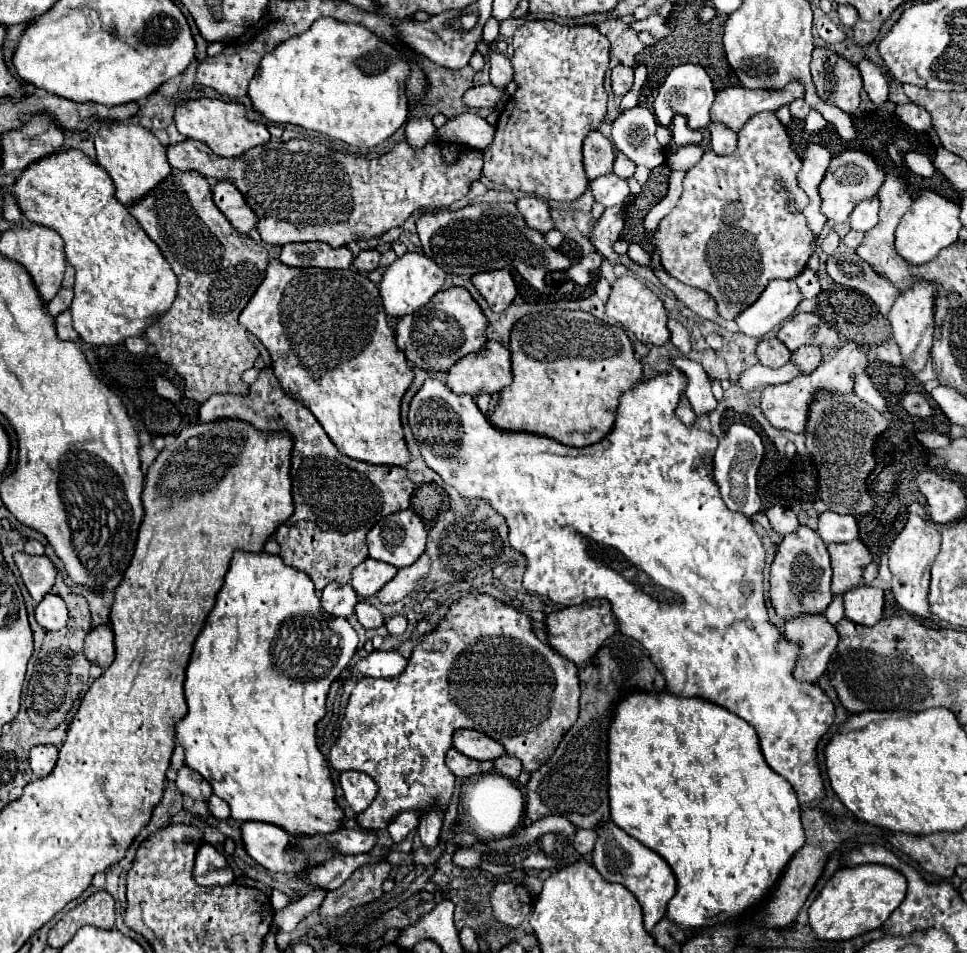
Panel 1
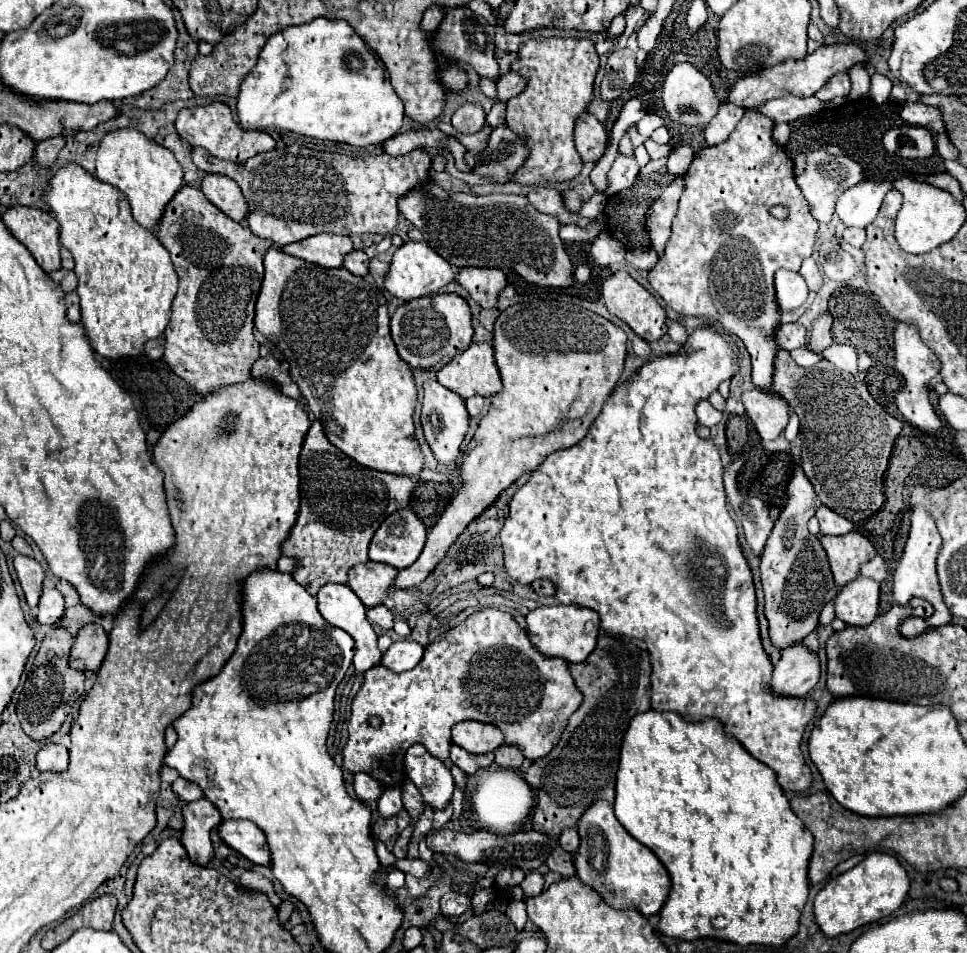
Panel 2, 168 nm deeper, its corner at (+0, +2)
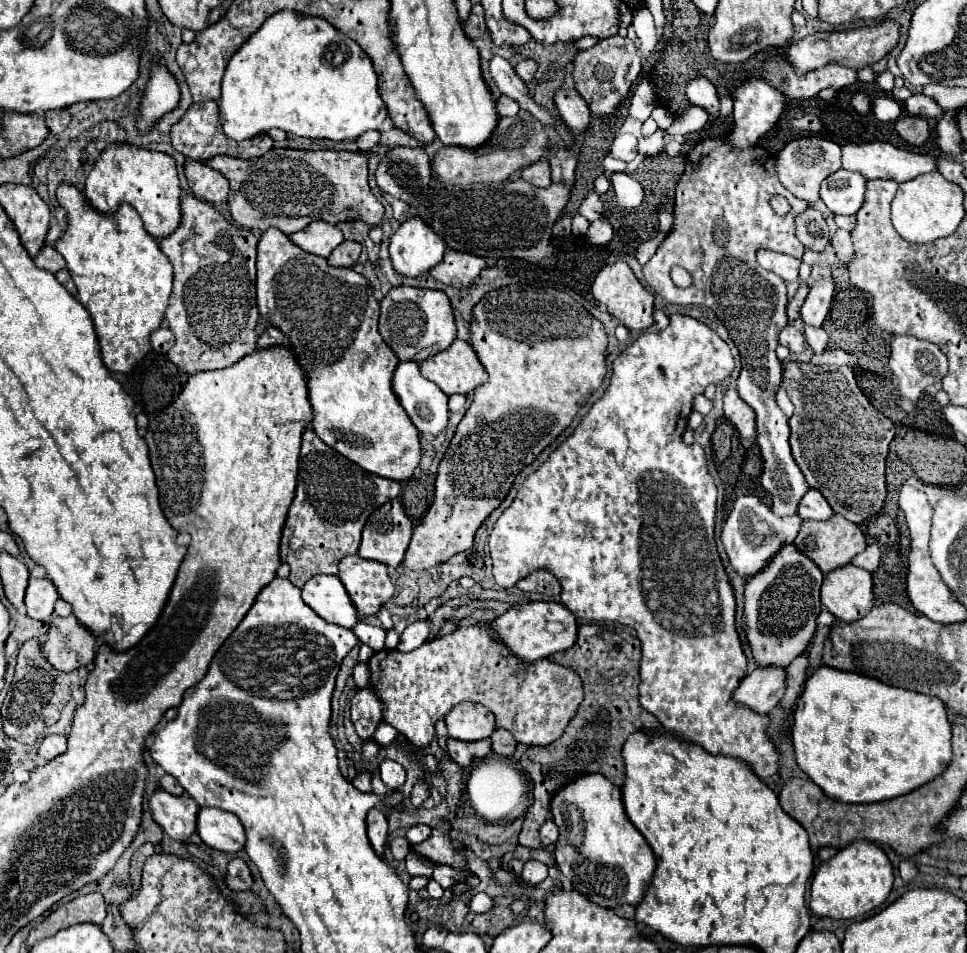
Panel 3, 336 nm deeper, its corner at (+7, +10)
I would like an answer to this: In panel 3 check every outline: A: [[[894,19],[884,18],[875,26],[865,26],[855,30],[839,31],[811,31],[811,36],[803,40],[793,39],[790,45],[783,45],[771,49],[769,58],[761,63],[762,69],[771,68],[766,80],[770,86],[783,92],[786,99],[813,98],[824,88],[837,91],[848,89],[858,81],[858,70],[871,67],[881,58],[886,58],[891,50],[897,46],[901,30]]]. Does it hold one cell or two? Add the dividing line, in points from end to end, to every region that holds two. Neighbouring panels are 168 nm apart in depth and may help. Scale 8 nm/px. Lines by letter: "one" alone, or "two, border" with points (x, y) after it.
A: two, border (788, 45), (785, 56), (793, 69), (799, 74), (826, 63), (840, 63), (857, 71)

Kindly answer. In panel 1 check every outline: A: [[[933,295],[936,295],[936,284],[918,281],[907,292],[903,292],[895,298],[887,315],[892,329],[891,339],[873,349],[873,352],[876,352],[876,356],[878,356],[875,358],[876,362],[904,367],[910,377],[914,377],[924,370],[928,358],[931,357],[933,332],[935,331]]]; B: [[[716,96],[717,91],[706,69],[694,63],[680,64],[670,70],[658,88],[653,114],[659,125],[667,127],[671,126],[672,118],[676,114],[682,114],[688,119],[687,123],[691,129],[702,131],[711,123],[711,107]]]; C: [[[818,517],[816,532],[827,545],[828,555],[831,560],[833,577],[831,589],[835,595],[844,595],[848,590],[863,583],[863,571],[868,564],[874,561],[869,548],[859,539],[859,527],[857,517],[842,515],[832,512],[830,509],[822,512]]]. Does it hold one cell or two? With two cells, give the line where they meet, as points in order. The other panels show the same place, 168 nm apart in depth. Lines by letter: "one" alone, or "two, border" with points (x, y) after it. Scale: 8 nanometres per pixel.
A: two, border (891, 339), (899, 347), (903, 366)
B: one
C: two, border (858, 539), (842, 542), (826, 544)

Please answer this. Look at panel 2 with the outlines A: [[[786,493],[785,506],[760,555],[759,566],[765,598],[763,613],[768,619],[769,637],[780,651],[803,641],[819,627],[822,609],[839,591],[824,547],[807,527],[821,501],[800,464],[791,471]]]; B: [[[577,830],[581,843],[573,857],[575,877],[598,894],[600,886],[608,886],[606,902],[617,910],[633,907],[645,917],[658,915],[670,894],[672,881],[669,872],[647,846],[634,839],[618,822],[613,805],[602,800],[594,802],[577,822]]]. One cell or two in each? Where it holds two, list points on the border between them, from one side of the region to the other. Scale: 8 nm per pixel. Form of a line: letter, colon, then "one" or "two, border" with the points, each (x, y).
A: one
B: one

